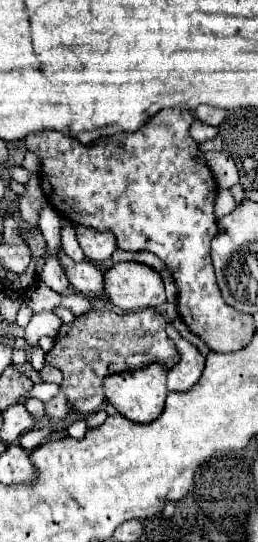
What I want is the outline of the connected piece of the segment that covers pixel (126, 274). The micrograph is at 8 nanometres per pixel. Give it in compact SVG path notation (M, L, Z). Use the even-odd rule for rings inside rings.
M134 261L112 265L104 275L104 291L110 297L110 303L124 311L138 311L166 303L160 273Z

